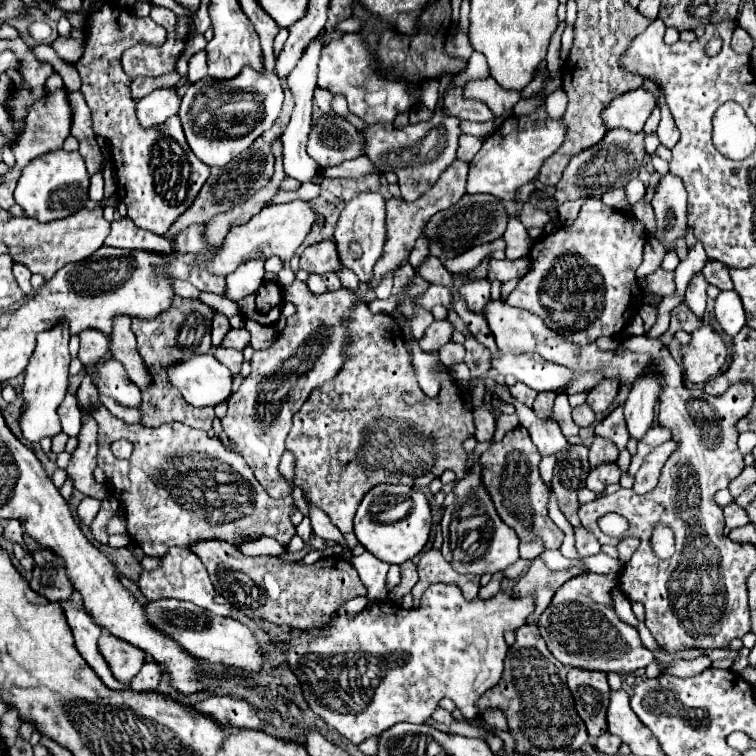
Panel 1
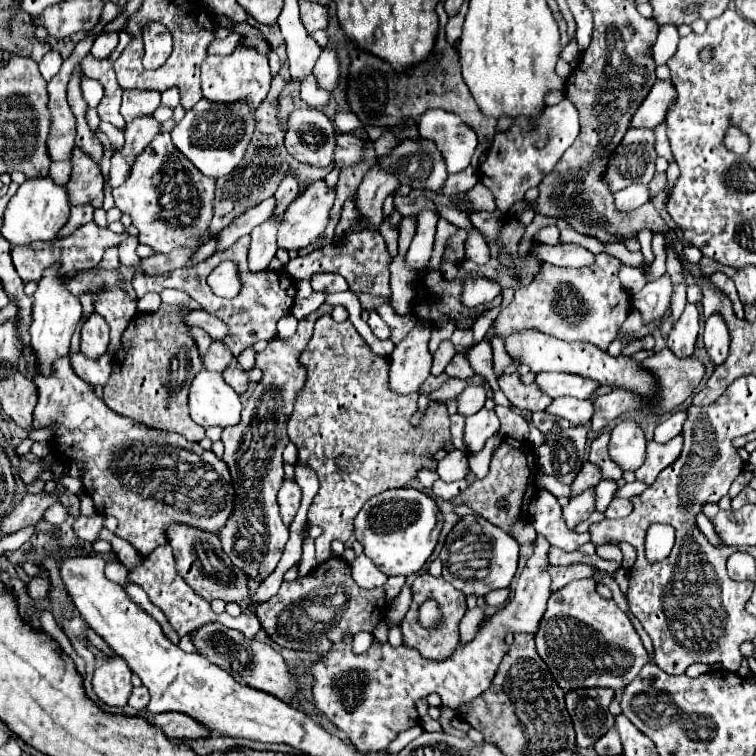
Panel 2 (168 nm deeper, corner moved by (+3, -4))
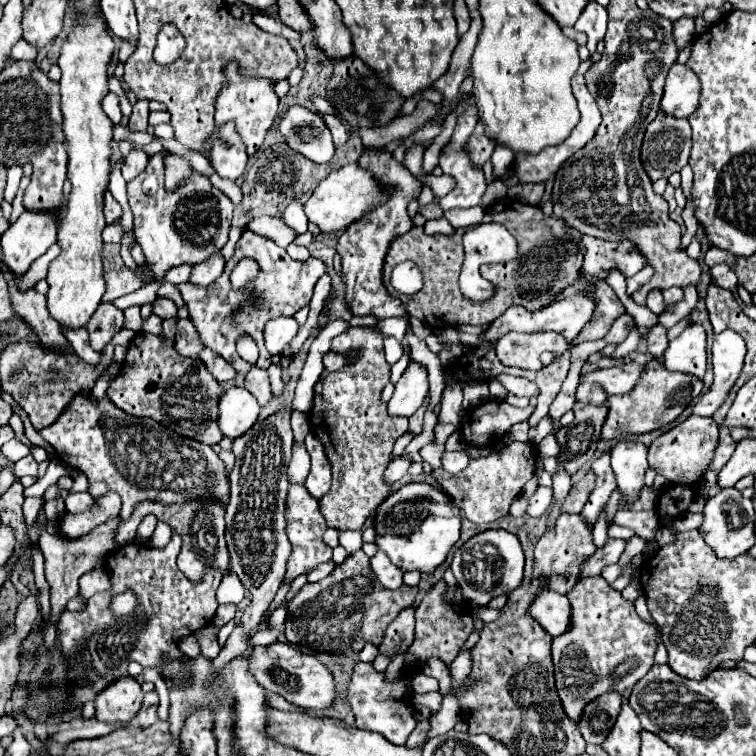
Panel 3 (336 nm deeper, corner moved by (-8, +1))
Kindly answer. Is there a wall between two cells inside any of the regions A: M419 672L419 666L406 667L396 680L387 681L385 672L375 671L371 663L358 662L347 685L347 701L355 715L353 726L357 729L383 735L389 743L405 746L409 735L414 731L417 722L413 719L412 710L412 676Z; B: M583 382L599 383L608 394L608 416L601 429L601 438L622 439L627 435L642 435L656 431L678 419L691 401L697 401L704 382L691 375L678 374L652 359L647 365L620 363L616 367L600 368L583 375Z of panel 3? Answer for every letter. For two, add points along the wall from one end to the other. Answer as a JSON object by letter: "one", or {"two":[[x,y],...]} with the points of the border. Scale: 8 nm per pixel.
{"A":"one","B":{"two":[[647,365],[642,376],[629,391],[625,394],[612,394],[609,396]]}}

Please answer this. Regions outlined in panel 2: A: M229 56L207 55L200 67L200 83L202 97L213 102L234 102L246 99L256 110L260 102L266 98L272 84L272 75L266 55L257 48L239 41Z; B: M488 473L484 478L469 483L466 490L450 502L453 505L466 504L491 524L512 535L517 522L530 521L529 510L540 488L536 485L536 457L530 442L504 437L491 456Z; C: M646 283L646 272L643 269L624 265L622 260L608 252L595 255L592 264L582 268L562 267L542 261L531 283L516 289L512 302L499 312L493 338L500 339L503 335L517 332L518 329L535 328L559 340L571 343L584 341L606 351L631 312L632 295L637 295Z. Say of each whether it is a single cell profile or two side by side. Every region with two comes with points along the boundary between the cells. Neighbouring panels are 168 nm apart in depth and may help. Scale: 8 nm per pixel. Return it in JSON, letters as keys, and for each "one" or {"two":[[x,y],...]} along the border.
{"A":"one","B":"one","C":{"two":[[624,265],[617,274],[620,283],[631,295]]}}

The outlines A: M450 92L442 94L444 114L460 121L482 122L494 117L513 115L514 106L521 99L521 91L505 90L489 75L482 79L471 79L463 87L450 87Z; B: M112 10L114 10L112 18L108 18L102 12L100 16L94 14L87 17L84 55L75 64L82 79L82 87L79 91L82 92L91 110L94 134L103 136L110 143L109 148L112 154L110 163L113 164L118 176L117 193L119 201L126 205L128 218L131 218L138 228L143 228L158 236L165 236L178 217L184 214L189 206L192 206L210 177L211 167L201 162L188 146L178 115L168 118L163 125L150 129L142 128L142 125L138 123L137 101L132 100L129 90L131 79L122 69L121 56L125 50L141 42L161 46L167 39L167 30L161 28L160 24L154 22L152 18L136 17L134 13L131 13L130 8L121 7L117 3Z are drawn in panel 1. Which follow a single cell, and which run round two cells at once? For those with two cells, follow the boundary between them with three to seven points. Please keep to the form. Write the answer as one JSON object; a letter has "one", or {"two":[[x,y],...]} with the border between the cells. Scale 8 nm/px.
{"A":{"two":[[463,87],[462,94],[465,97],[478,99],[495,116]]},"B":"one"}

